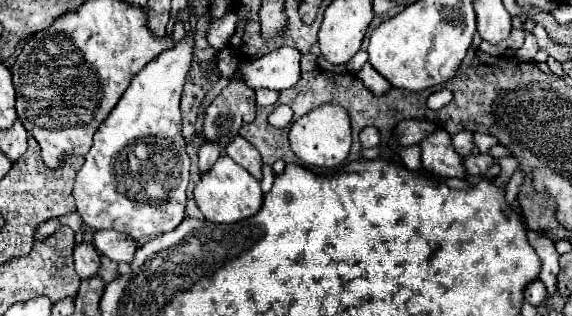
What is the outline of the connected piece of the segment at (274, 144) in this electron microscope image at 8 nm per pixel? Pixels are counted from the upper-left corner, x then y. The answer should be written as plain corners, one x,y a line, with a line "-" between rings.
256,106
256,118
250,124
244,124
240,128
240,136
246,138
262,156
264,164
274,164
276,160
284,162
296,162
296,156
290,150
288,142
288,126
286,128
274,128
266,122
266,108

